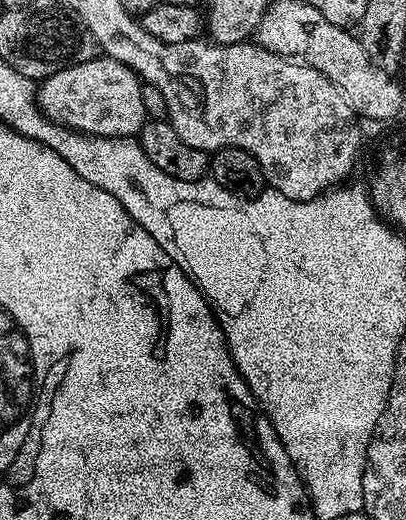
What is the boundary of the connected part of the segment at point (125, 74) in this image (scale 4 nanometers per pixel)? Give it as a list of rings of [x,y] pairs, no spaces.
[[[99,54],[88,62],[80,62],[76,66],[68,66],[48,79],[41,81],[36,88],[36,99],[42,112],[50,120],[57,120],[75,132],[85,132],[88,136],[124,136],[134,138],[141,133],[142,125],[148,117],[141,98],[143,81],[137,72],[133,72],[127,64],[121,64],[111,56]]]

